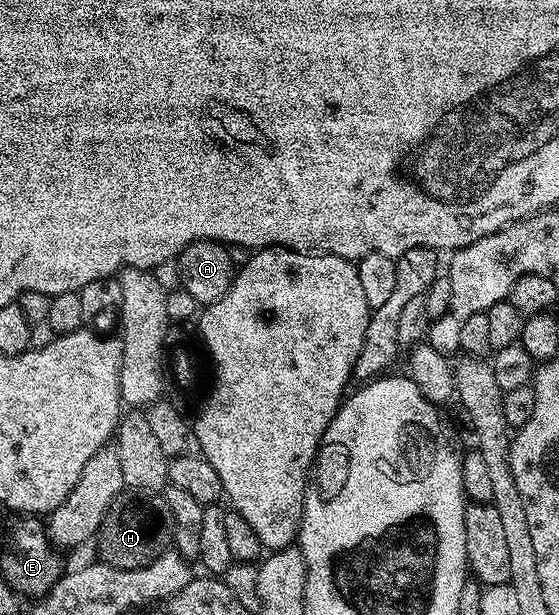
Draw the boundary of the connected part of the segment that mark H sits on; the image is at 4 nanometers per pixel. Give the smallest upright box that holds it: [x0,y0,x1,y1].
[95,491,173,569]

